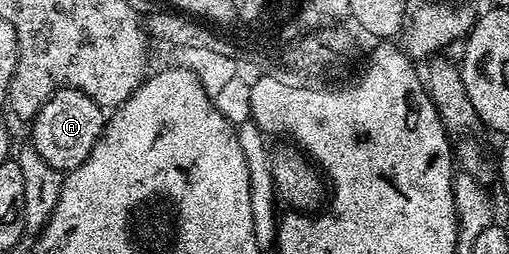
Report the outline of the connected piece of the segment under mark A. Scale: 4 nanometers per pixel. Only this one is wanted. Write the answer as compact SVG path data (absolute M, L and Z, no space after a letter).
M57 88L46 101L38 107L30 128L29 143L58 172L63 174L79 168L96 146L106 126L107 117L102 116L103 105L98 104L79 88Z

